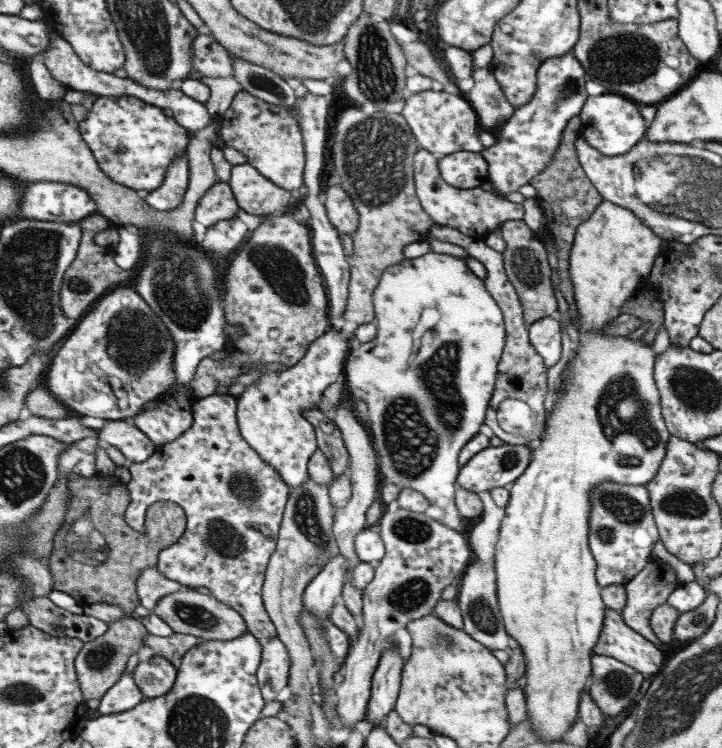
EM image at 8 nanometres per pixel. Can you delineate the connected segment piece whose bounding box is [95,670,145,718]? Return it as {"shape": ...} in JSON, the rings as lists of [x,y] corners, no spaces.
{"shape":[[[123,670],[118,681],[100,698],[95,718],[131,710],[144,699],[140,688],[135,684],[133,673]]]}

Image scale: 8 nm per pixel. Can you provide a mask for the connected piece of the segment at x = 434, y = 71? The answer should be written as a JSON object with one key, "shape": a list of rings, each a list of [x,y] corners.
{"shape":[[[396,41],[400,44],[404,52],[403,58],[405,58],[405,64],[407,64],[407,66],[413,67],[420,75],[437,80],[445,89],[452,90],[454,94],[463,96],[462,93],[457,90],[457,87],[455,87],[455,80],[451,76],[447,76],[443,68],[441,68],[441,64],[433,58],[433,54],[427,50],[425,44],[417,41],[411,43]]]}

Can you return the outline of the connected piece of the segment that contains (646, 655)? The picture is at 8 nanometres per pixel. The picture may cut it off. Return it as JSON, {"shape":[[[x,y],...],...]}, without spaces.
{"shape":[[[607,608],[601,632],[591,652],[614,658],[644,676],[655,675],[665,657],[652,642],[623,624],[619,612]]]}

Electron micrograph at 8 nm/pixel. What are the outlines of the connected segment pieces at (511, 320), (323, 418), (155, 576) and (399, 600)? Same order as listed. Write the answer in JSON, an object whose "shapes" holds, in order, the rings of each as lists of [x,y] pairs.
{"shapes":[[[[432,224],[428,231],[428,240],[439,240],[447,242],[459,247],[464,255],[476,259],[483,267],[485,267],[486,276],[482,281],[488,294],[493,298],[496,306],[499,308],[504,322],[505,340],[502,353],[500,354],[497,364],[497,378],[491,391],[489,406],[497,406],[501,400],[505,398],[513,398],[513,400],[521,400],[525,402],[533,412],[535,412],[535,434],[533,440],[537,441],[541,436],[541,432],[545,429],[545,410],[543,409],[543,396],[547,392],[547,368],[543,366],[542,358],[535,352],[533,346],[528,339],[527,324],[524,322],[517,298],[516,290],[513,285],[507,282],[507,276],[503,270],[503,260],[501,253],[495,252],[491,248],[485,246],[483,240],[475,241],[468,238],[457,230],[449,227]]],[[[317,406],[305,409],[302,415],[309,424],[313,425],[317,449],[326,454],[325,458],[328,460],[334,477],[345,473],[349,455],[337,425],[326,415],[323,415]]],[[[156,566],[144,568],[136,578],[138,604],[150,612],[159,598],[182,588],[178,582],[165,578]]],[[[401,508],[395,512],[385,510],[377,524],[384,555],[374,568],[373,578],[361,591],[361,628],[340,664],[343,681],[334,686],[335,712],[341,728],[347,732],[351,732],[357,722],[365,720],[371,677],[381,653],[389,645],[389,637],[400,634],[410,620],[432,612],[441,590],[449,586],[455,576],[460,576],[473,558],[463,534],[423,513]]]]}

